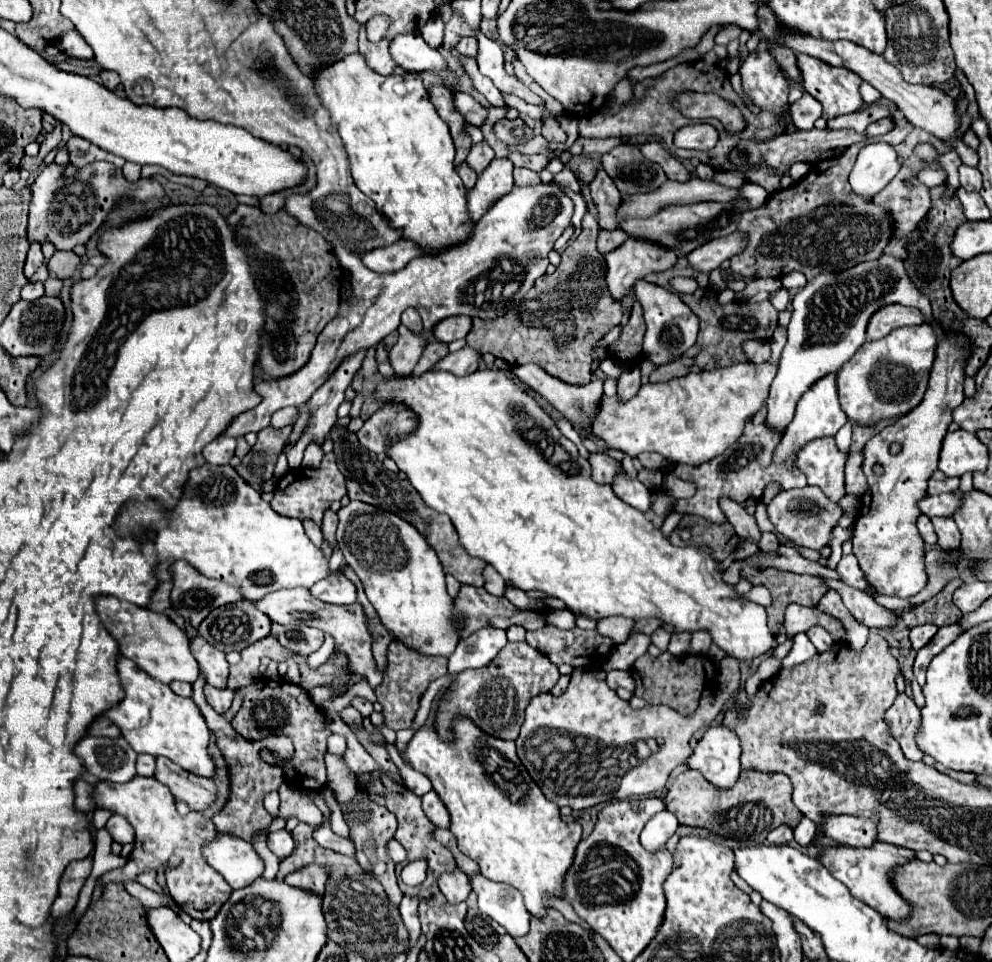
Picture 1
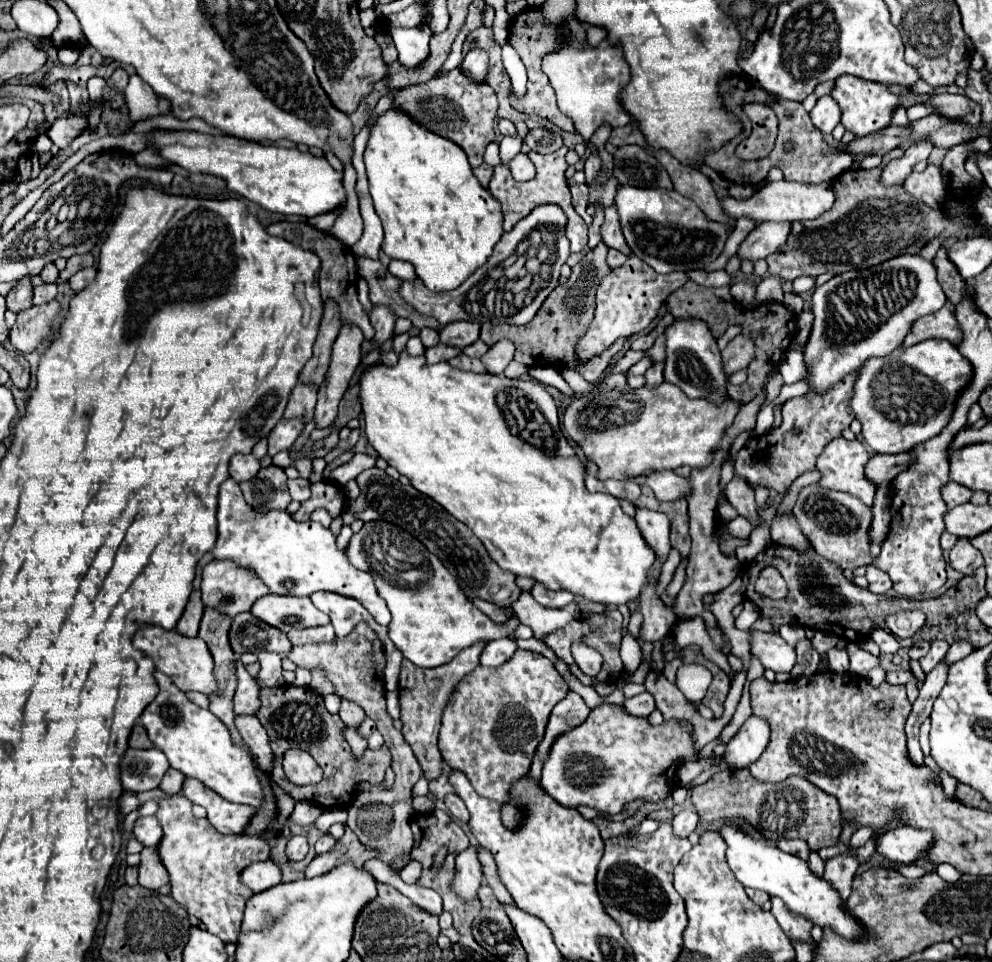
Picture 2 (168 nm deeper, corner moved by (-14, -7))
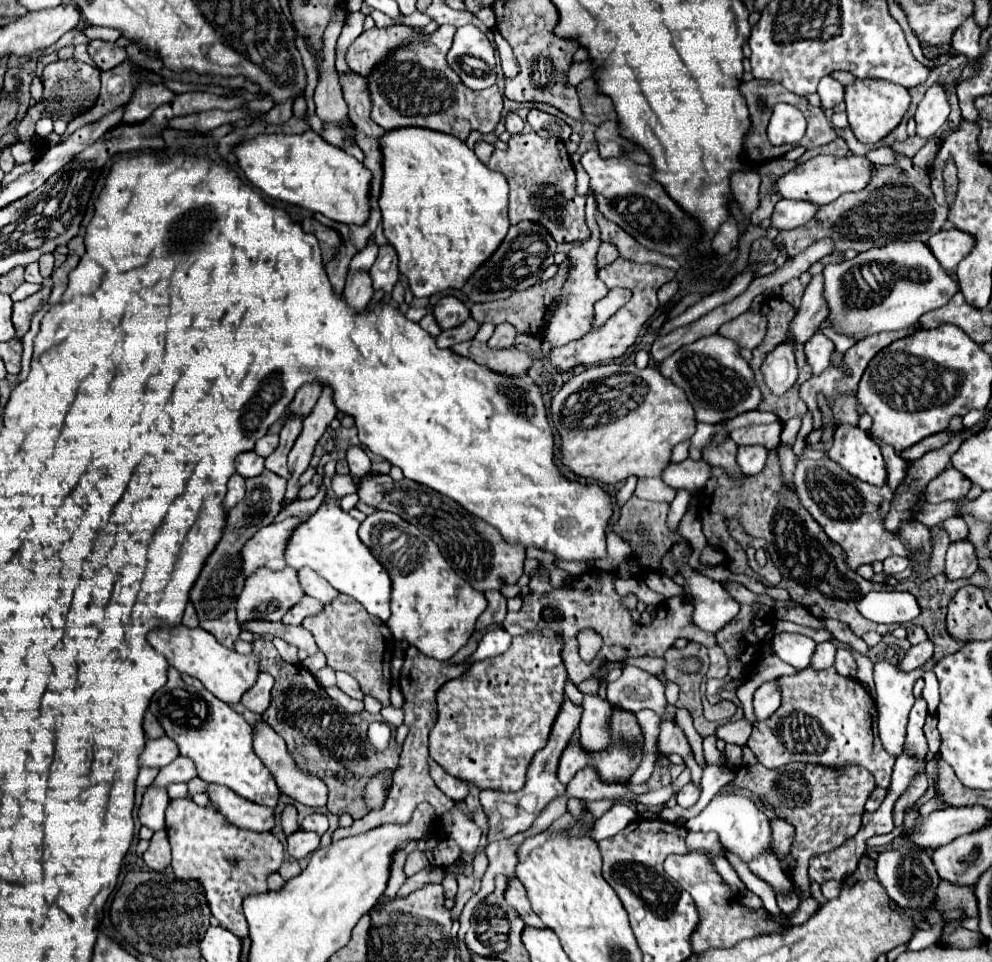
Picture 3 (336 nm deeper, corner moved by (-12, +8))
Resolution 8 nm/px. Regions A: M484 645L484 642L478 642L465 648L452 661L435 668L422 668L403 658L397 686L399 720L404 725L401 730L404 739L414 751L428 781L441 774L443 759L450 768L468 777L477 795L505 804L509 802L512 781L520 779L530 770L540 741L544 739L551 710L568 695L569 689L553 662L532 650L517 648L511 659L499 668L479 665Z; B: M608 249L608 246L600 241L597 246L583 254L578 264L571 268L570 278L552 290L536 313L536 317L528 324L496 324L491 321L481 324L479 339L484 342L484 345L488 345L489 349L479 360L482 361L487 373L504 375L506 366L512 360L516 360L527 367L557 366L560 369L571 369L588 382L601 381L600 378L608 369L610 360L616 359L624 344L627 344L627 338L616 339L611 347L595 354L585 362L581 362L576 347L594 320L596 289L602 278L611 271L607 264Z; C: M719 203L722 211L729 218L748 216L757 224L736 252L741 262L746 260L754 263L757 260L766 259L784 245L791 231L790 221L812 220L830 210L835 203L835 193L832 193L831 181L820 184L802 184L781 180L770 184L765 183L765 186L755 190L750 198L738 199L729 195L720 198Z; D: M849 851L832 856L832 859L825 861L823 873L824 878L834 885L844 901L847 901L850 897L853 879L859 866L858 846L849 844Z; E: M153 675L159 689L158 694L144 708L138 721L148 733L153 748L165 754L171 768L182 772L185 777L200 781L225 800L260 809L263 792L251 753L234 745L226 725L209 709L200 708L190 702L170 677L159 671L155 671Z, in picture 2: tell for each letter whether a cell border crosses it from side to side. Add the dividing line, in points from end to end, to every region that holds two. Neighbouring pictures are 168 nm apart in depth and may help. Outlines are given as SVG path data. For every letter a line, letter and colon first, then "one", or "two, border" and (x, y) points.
A: two, border (479, 665), (455, 687), (441, 713), (436, 747), (443, 758)
B: two, border (489, 347), (498, 339), (506, 338), (514, 346), (513, 359)
C: two, border (788, 222), (785, 220), (769, 220), (762, 221), (757, 225)
D: one
E: one

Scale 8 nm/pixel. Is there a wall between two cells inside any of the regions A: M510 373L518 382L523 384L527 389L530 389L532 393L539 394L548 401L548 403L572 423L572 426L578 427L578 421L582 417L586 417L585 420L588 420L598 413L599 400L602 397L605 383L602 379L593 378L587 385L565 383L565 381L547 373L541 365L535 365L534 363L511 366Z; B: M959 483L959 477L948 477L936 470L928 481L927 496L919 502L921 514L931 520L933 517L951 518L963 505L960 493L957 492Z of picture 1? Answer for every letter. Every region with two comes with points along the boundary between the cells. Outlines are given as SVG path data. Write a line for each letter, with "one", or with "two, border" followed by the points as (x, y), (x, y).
A: one
B: two, border (956, 492), (941, 493), (927, 495)

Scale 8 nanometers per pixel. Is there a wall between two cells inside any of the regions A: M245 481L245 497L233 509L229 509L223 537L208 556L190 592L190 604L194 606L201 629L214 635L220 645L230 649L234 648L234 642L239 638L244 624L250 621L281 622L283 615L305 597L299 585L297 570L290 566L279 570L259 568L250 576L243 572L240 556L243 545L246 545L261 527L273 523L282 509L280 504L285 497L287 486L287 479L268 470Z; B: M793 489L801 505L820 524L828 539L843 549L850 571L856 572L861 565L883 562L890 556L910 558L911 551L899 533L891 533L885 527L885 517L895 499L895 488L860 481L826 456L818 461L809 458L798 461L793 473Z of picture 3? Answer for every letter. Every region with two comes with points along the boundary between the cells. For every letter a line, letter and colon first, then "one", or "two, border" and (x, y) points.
A: two, border (247, 576), (235, 602), (236, 619), (241, 626)
B: one

